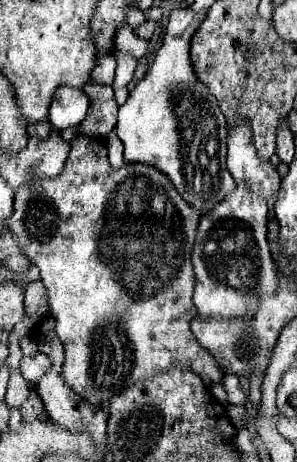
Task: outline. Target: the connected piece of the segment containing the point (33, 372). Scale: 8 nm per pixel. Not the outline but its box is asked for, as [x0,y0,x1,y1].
[20,353,50,383]

